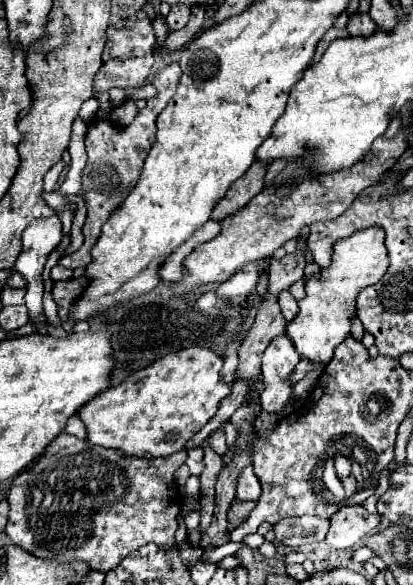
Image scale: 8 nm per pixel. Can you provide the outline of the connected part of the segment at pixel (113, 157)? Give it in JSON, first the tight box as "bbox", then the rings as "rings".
{"bbox":[59,63,181,269],"rings":[[[177,63],[159,69],[153,77],[153,85],[159,89],[159,95],[147,101],[147,107],[143,111],[139,111],[139,115],[135,117],[135,121],[129,127],[119,129],[111,121],[97,119],[97,117],[89,123],[87,135],[85,135],[85,147],[87,147],[89,159],[83,169],[83,185],[85,185],[85,201],[87,201],[87,221],[85,221],[85,229],[83,229],[85,243],[79,251],[75,251],[73,255],[67,255],[59,261],[63,267],[79,269],[79,267],[87,267],[93,261],[89,251],[97,243],[101,227],[105,225],[105,221],[109,219],[113,209],[117,209],[123,203],[123,199],[127,197],[127,189],[131,191],[135,187],[139,173],[143,169],[143,161],[145,161],[151,145],[155,143],[155,133],[157,133],[155,121],[157,121],[159,113],[165,109],[165,105],[169,103],[169,99],[175,95],[179,77],[181,77],[181,69]]]}

